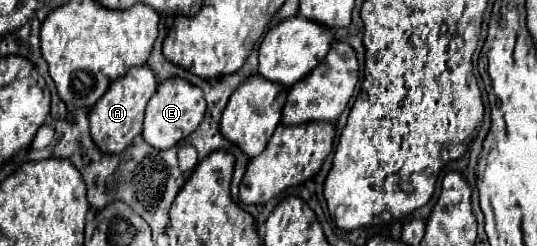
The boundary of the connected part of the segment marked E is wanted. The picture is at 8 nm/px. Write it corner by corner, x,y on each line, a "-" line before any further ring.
169,78
159,84
155,96
149,100
145,110
145,124
143,124
143,138
157,150
173,148
177,142
187,138
203,120
205,114
205,98
199,86
189,84
183,78

